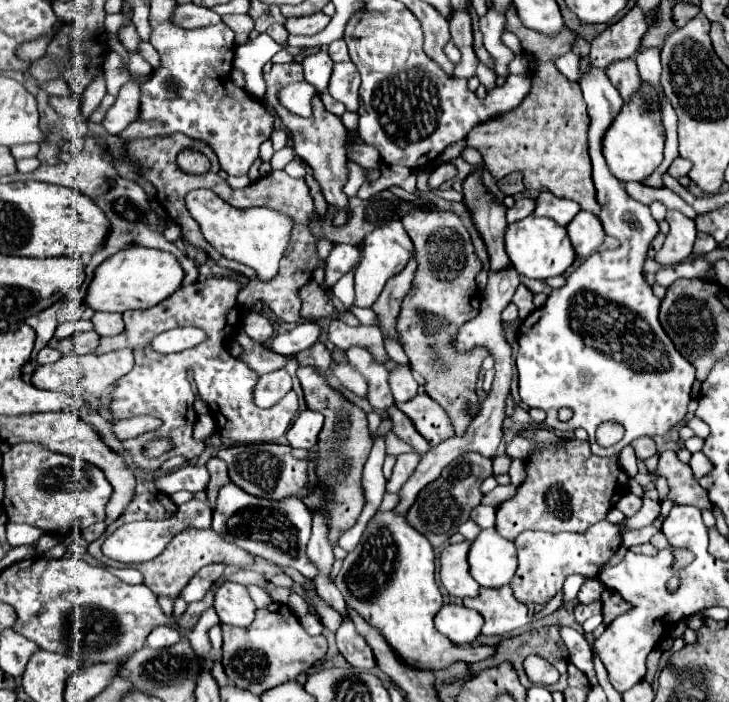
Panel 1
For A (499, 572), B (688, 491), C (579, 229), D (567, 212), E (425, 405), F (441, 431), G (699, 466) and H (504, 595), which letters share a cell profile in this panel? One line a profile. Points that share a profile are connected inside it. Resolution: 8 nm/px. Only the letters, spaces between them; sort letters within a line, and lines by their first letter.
A
B
C
D
E F
G
H

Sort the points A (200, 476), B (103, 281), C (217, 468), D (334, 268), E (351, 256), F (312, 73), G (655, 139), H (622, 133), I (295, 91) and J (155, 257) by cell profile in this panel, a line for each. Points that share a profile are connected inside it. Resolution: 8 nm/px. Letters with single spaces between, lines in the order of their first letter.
A
B J
C
D E
F
G H
I

